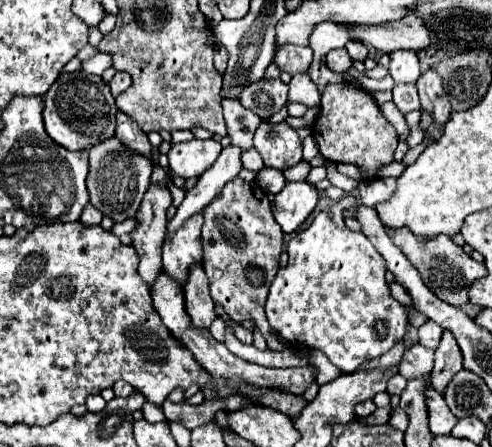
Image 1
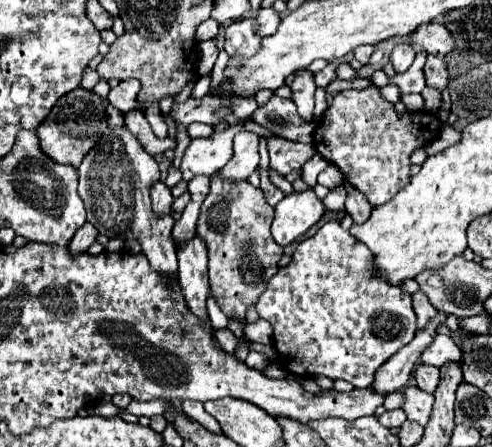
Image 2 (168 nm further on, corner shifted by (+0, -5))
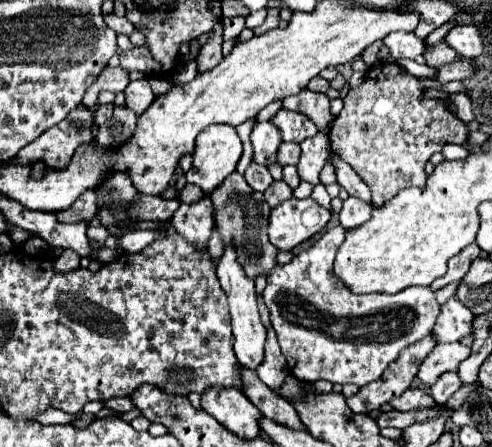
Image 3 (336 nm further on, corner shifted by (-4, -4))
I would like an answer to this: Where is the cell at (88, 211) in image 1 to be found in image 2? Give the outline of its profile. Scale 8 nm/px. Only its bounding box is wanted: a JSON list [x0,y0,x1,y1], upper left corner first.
[68,223,98,255]

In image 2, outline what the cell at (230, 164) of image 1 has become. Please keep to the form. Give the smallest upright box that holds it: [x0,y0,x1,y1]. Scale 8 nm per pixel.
[218,131,260,179]

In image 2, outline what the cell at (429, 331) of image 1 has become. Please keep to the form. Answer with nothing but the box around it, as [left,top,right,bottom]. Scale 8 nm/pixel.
[420,335,460,367]

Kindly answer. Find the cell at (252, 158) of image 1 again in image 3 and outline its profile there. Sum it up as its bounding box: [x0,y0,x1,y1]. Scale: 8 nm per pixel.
[264,180,292,208]

